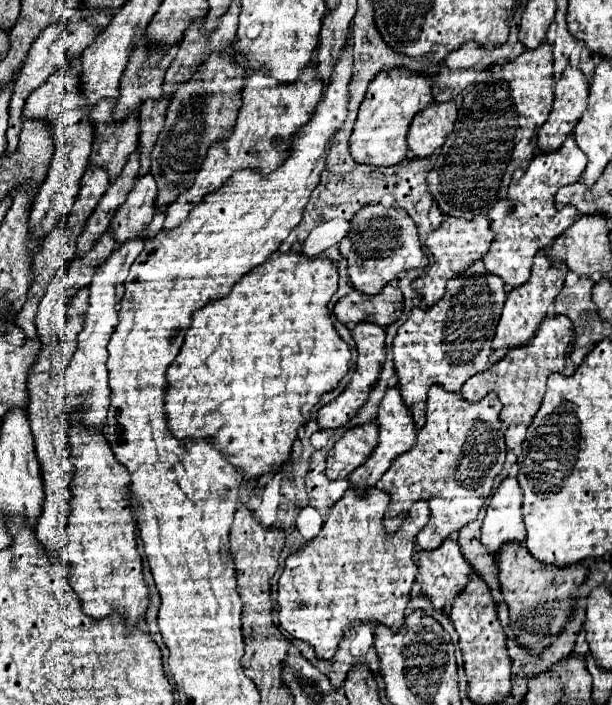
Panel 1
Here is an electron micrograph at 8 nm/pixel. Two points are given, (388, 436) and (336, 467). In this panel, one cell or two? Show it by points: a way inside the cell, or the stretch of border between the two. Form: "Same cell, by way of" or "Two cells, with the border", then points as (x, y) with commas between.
Two cells, with the border (348, 478), (353, 470), (356, 470), (365, 463), (365, 460), (371, 455), (371, 452), (378, 444), (379, 429), (375, 421)

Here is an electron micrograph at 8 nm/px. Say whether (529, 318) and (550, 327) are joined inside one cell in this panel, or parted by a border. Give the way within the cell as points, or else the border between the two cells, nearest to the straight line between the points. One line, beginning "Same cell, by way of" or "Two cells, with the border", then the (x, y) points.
Two cells, with the border (506, 350), (529, 342), (532, 335), (535, 335), (536, 327), (539, 327), (543, 318), (547, 315)

